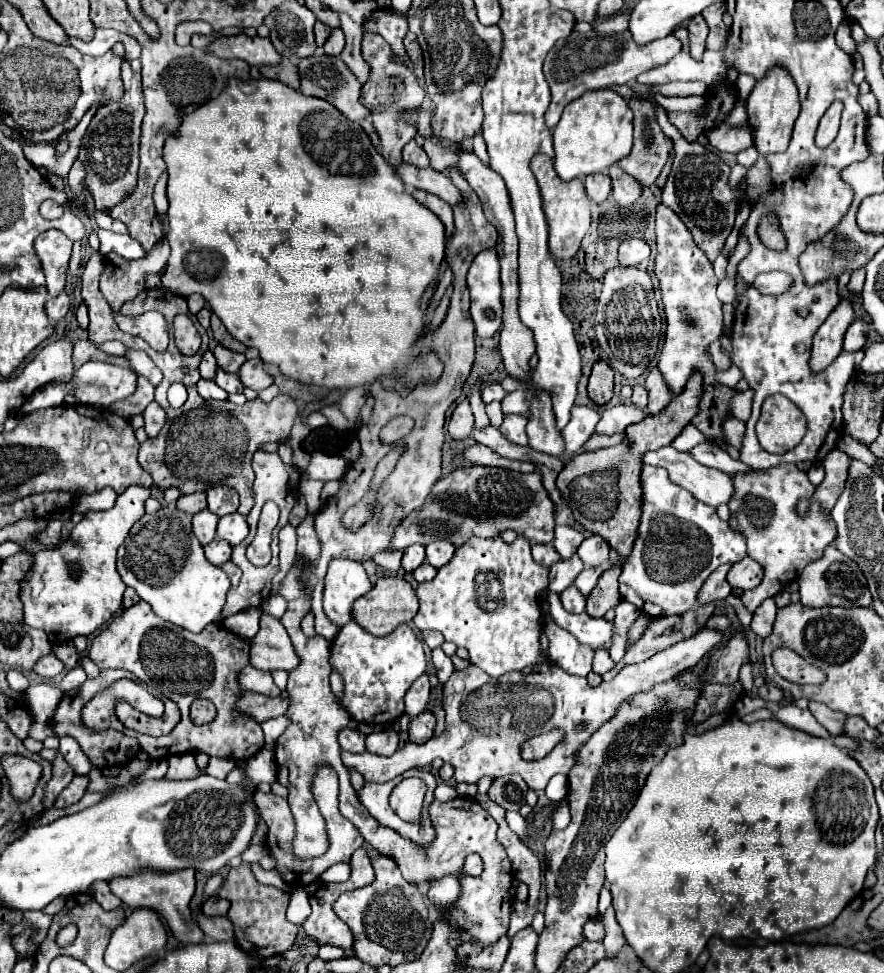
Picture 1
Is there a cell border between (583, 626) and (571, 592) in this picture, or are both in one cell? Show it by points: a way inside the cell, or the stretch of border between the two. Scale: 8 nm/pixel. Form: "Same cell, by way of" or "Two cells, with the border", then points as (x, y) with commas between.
Two cells, with the border (559, 594), (562, 605), (568, 613), (580, 614), (585, 612)

